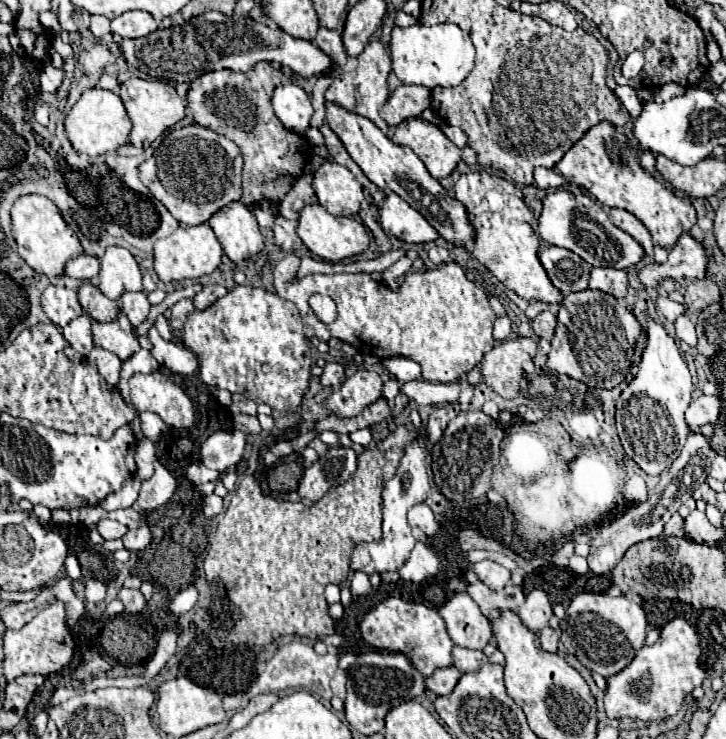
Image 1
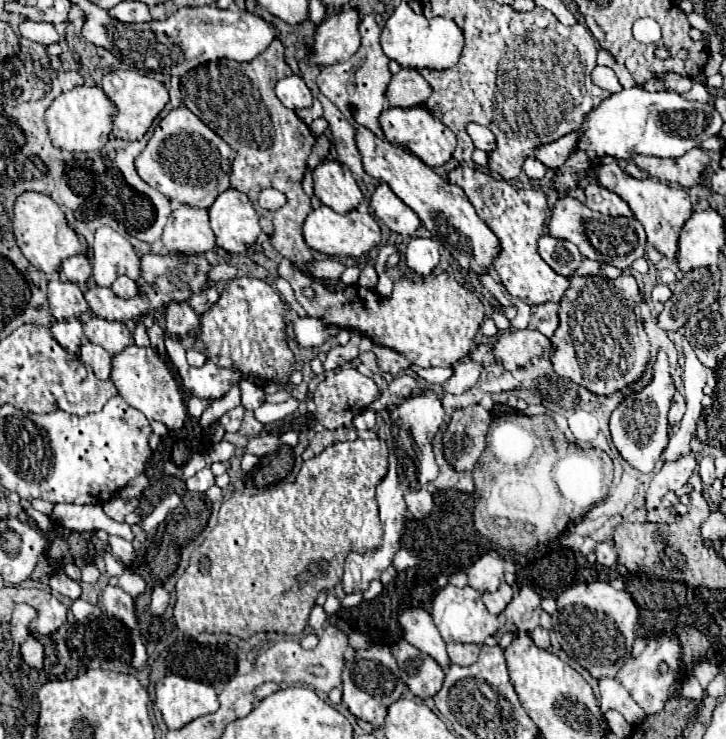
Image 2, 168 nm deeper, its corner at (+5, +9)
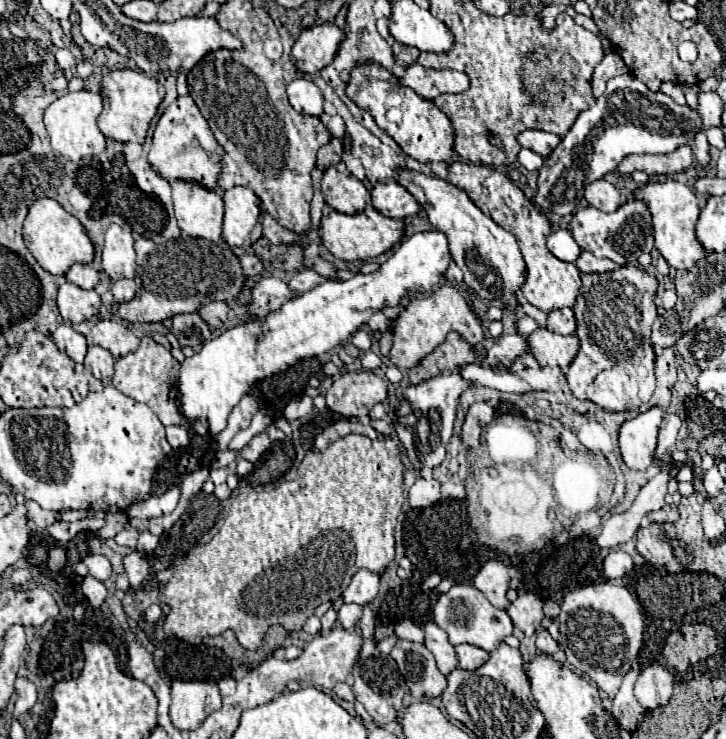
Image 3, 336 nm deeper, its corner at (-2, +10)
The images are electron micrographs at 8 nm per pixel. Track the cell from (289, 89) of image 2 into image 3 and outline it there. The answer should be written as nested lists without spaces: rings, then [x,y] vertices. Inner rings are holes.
[[[296,78],[294,82],[288,84],[288,100],[292,108],[300,114],[308,116],[320,116],[322,114],[322,90],[306,78]]]

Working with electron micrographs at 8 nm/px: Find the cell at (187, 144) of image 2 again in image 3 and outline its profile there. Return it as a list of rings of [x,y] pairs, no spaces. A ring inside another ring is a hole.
[[[186,94],[178,96],[160,116],[156,128],[154,128],[154,140],[148,154],[150,164],[154,170],[164,176],[166,180],[196,180],[204,184],[210,190],[218,188],[218,176],[220,176],[220,156],[222,148],[216,142],[214,134],[210,132],[204,116],[200,114],[196,102]]]

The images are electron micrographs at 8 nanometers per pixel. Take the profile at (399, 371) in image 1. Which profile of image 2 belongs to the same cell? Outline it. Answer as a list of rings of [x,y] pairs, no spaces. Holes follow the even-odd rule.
[[[411,365],[409,367],[413,373],[417,373],[419,377],[423,377],[427,383],[443,383],[451,377],[451,369],[441,369],[441,367],[431,367],[431,369],[423,369],[423,367],[417,367],[417,365]]]

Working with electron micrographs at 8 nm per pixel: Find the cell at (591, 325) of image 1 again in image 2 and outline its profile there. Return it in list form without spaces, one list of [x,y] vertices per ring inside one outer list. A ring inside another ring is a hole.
[[[573,275],[569,289],[559,301],[559,329],[551,337],[555,373],[569,377],[595,395],[611,395],[637,381],[649,359],[649,339],[635,313],[639,299],[639,287],[629,275],[621,275],[615,281]]]

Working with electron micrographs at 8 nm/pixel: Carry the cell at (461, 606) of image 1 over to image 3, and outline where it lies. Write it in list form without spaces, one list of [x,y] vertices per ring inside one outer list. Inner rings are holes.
[[[454,584],[446,594],[442,594],[432,610],[432,620],[448,634],[450,644],[472,644],[486,652],[498,648],[498,644],[512,634],[512,620],[508,612],[494,608],[488,598],[470,584]]]

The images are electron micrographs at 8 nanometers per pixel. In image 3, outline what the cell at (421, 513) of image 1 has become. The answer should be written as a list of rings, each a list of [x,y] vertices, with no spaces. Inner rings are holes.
[[[418,478],[408,492],[412,508],[428,508],[440,500],[440,482],[434,478]]]

